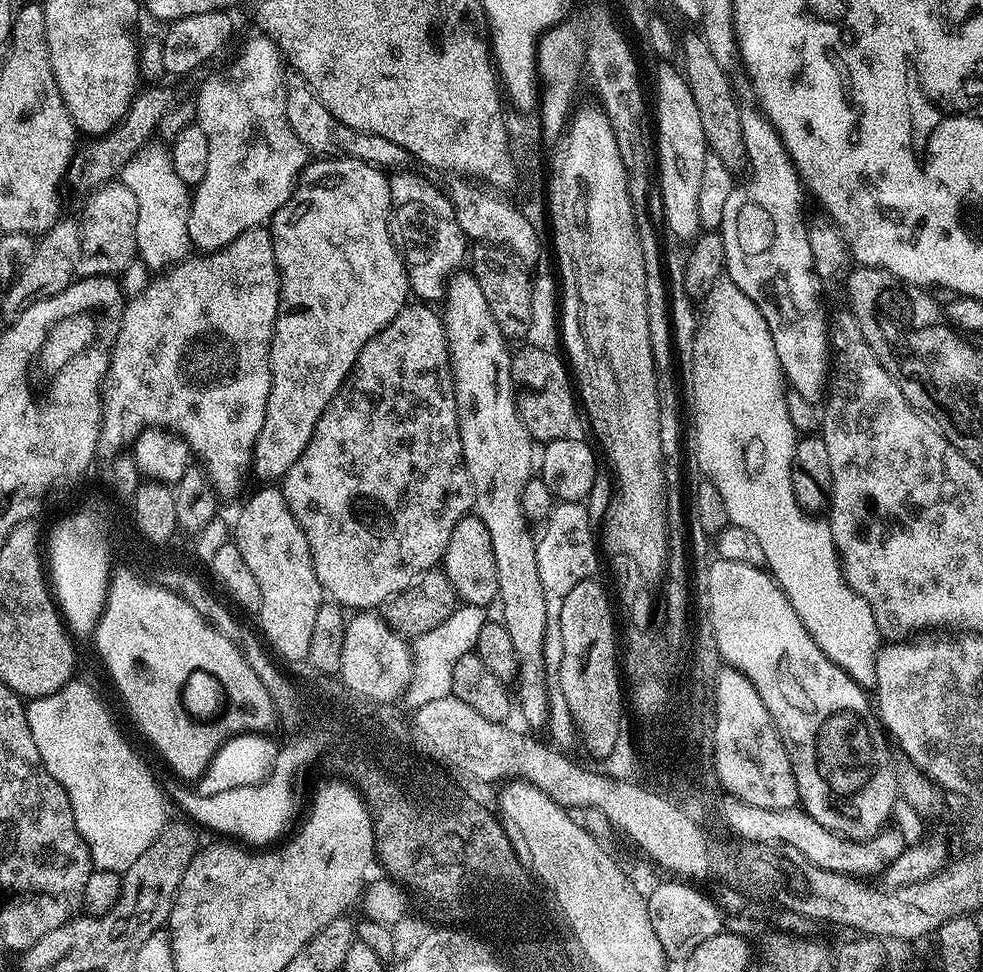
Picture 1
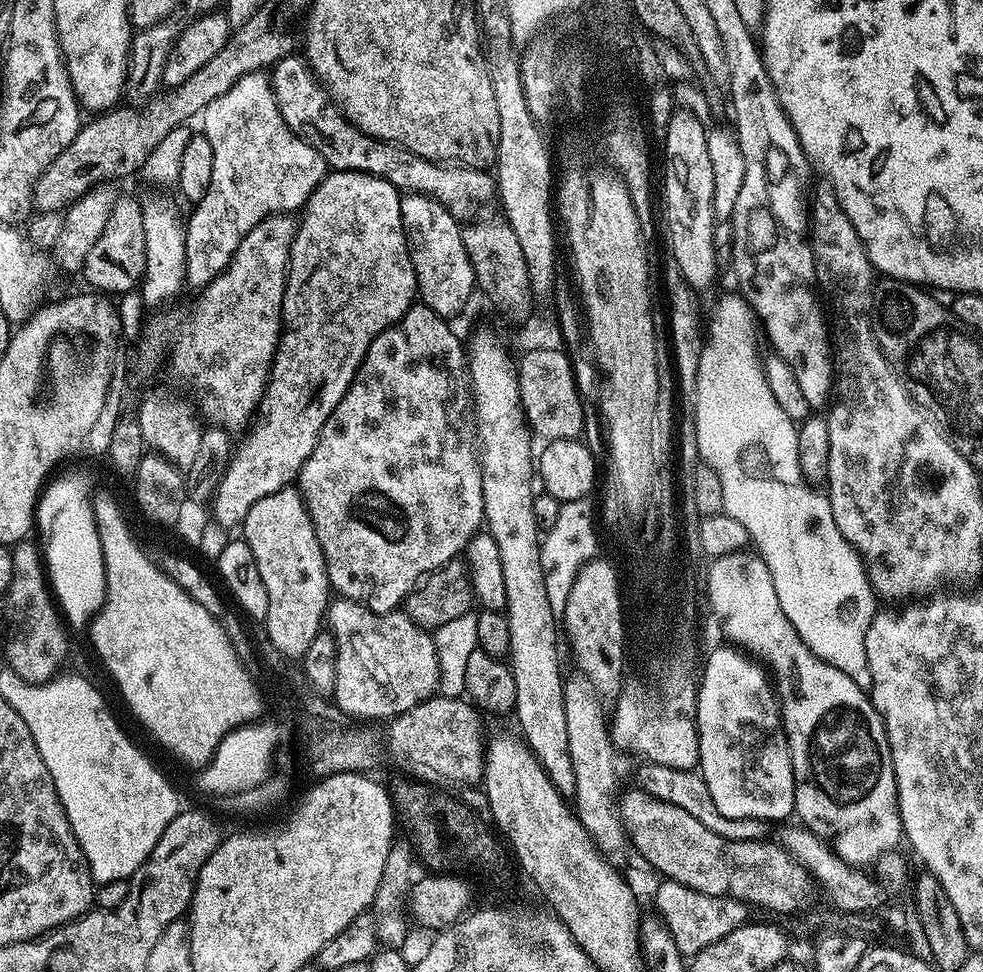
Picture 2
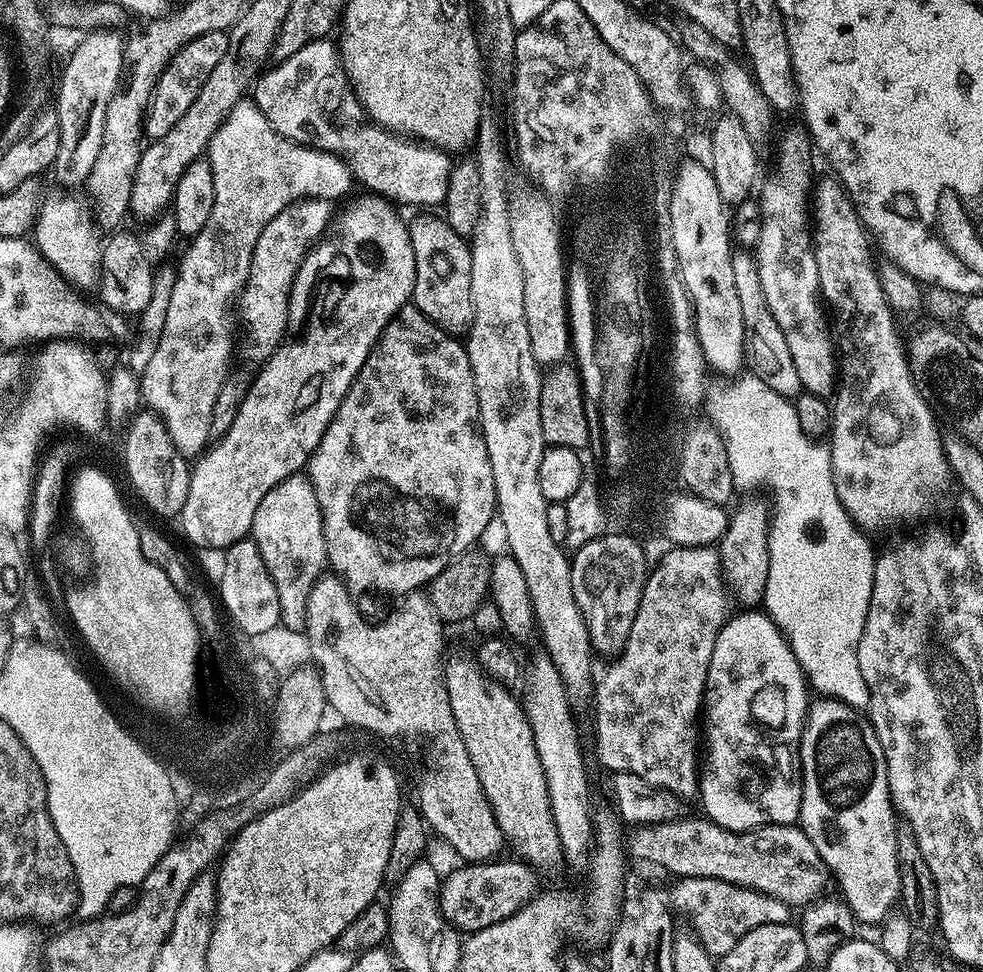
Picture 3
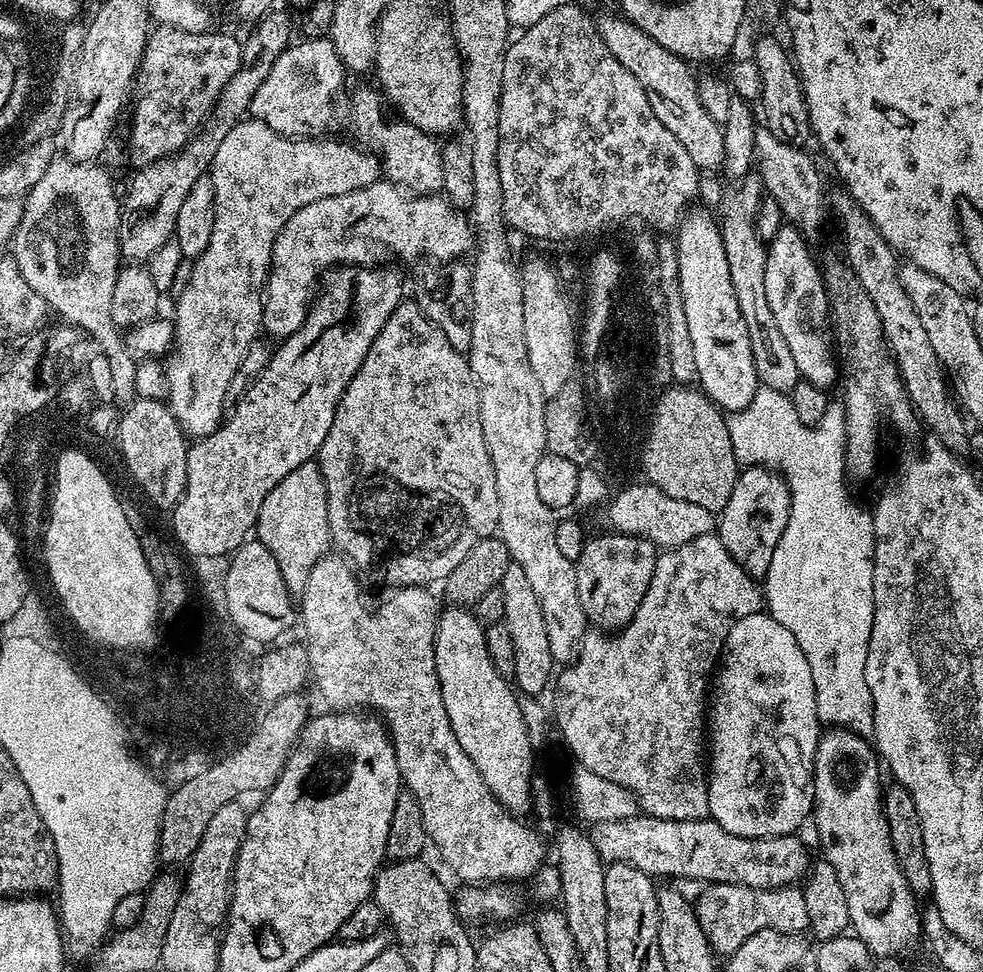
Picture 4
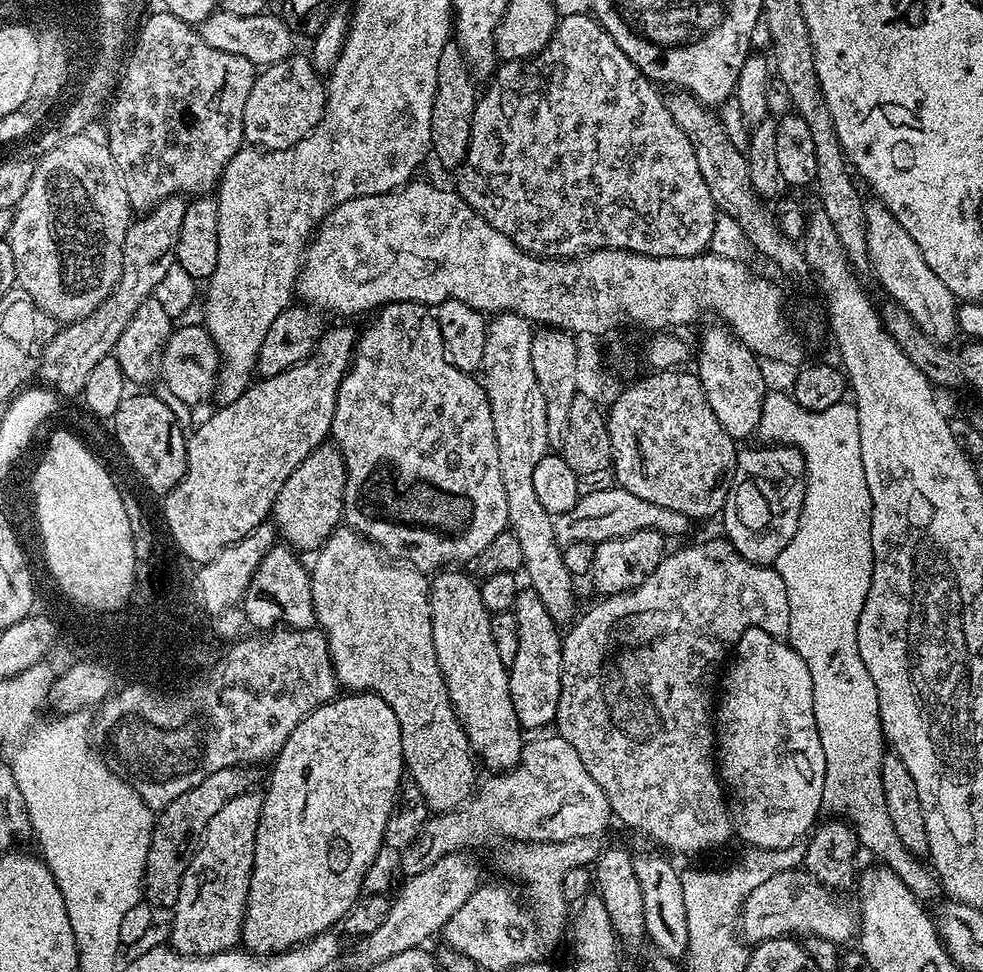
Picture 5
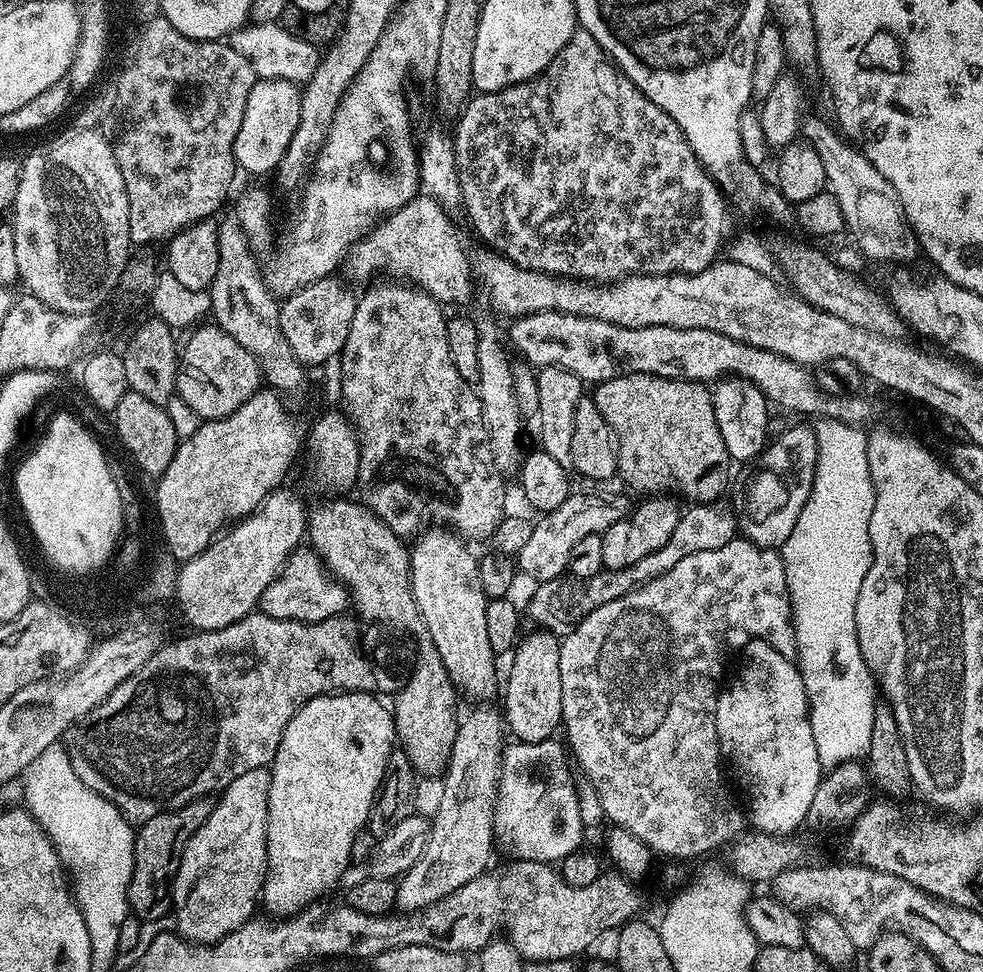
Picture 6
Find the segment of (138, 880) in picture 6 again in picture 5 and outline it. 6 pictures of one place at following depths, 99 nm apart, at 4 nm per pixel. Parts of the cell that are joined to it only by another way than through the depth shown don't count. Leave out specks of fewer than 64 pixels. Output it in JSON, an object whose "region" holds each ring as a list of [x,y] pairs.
{"region":[[[252,766],[218,770],[217,773],[210,774],[210,778],[198,782],[194,790],[186,794],[178,794],[174,802],[159,809],[152,825],[152,837],[146,854],[144,871],[143,899],[151,904],[153,909],[175,909],[182,878],[186,874],[188,863],[192,861],[192,853],[196,851],[196,845],[204,835],[210,818],[214,818],[214,814],[218,814],[218,810],[222,810],[222,806],[226,806],[230,798],[243,792],[253,791],[257,787],[256,771],[257,769]]]}

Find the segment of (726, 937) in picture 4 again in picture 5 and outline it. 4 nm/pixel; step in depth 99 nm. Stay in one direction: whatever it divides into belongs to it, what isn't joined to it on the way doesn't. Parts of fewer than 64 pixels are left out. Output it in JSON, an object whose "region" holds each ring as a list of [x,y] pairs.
{"region":[[[793,870],[774,874],[774,878],[766,878],[762,886],[750,890],[750,894],[744,899],[738,917],[739,935],[749,946],[761,944],[764,940],[805,936],[826,938],[838,946],[844,946],[851,936],[853,939],[858,920],[853,909],[851,912],[832,896],[835,895],[806,871]]]}

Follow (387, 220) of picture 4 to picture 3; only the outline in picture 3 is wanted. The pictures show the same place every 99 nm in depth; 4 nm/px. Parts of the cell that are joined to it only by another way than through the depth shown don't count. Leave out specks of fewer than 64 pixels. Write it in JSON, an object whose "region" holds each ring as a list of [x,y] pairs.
{"region":[[[322,199],[298,200],[286,206],[282,214],[275,216],[258,234],[258,242],[252,251],[250,274],[244,287],[238,293],[240,300],[240,320],[248,331],[248,336],[256,345],[252,356],[259,362],[266,362],[276,352],[276,347],[284,343],[288,330],[288,295],[294,278],[313,243],[329,231],[330,217],[334,208]]]}

